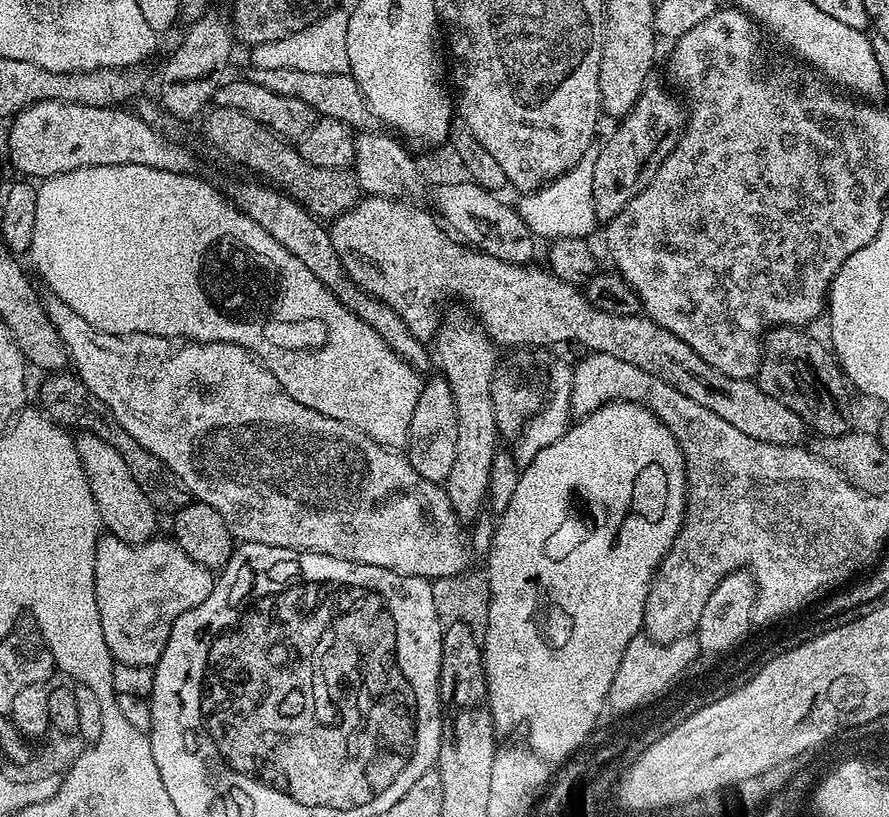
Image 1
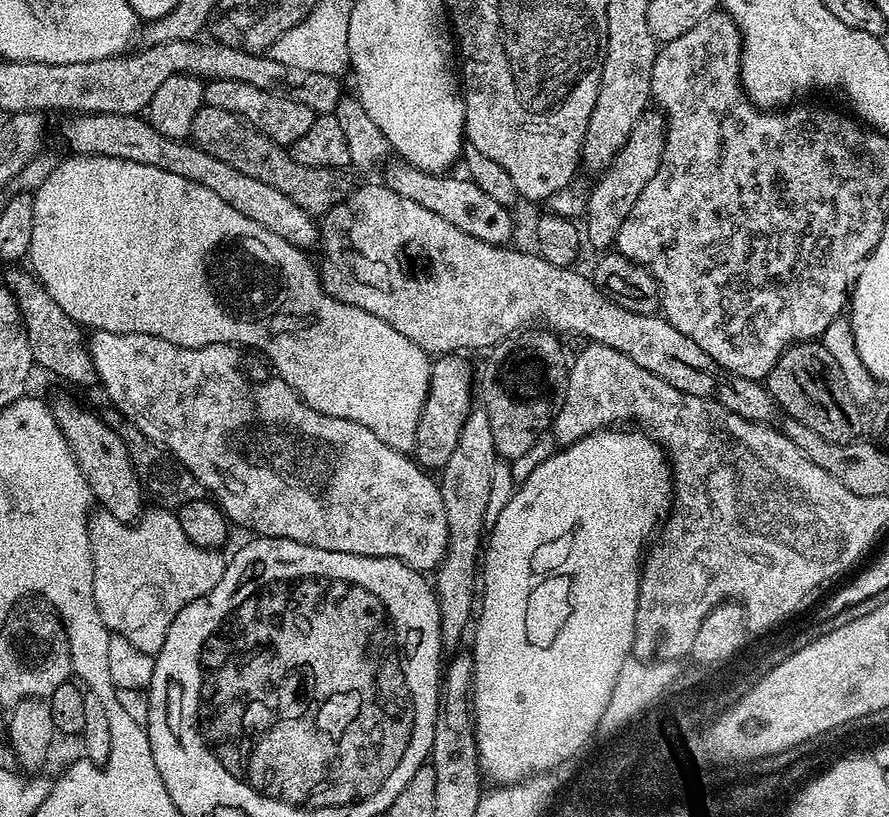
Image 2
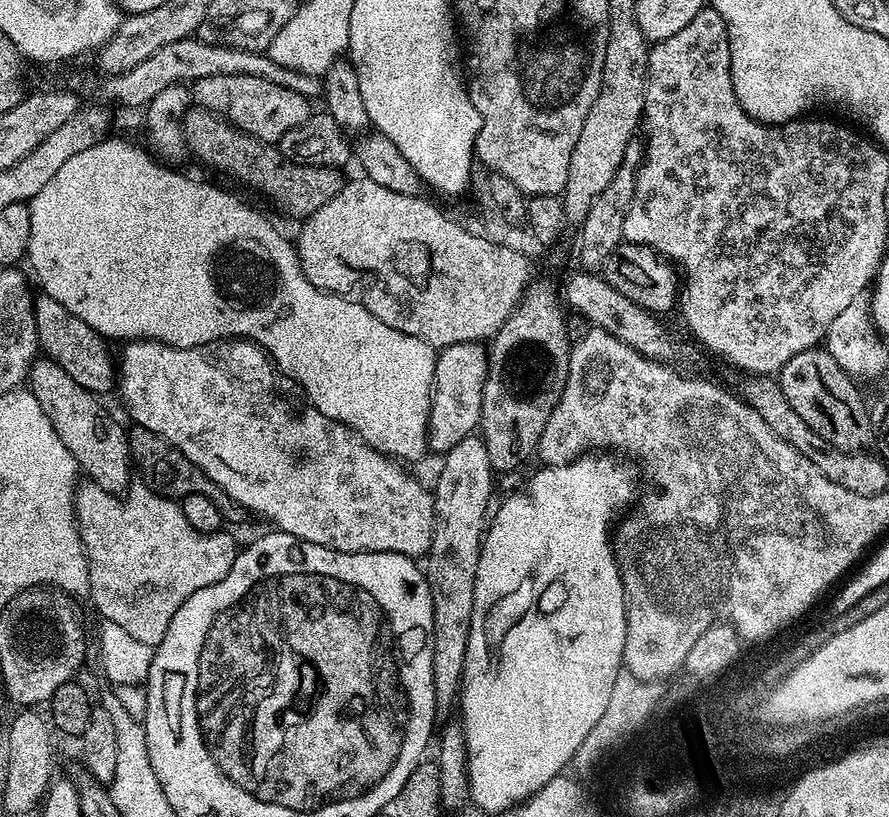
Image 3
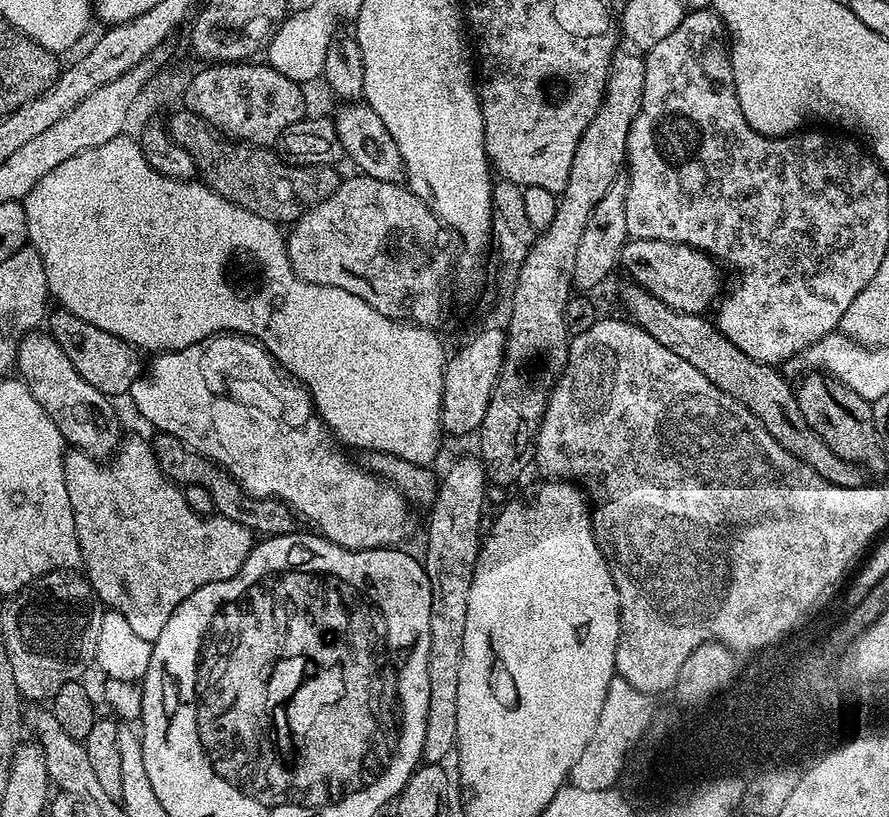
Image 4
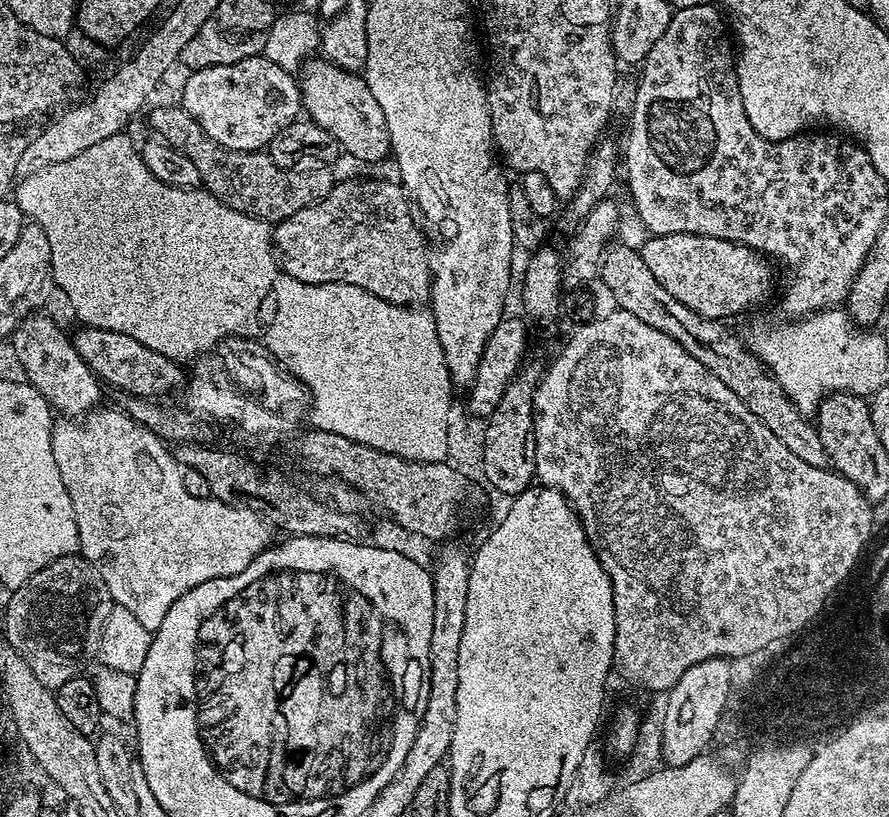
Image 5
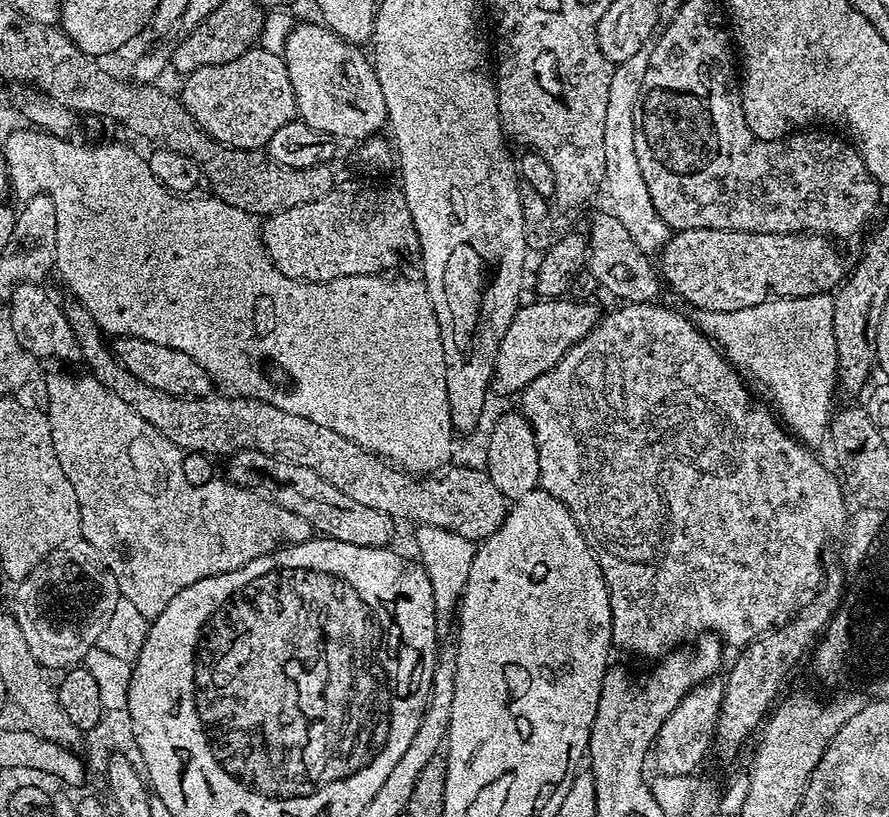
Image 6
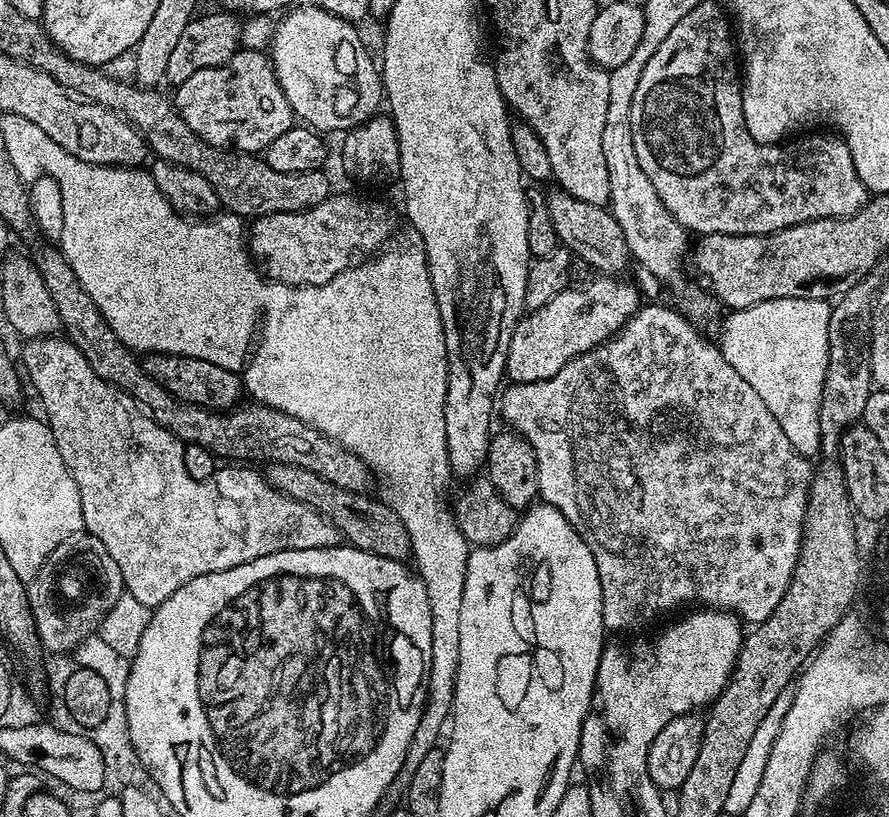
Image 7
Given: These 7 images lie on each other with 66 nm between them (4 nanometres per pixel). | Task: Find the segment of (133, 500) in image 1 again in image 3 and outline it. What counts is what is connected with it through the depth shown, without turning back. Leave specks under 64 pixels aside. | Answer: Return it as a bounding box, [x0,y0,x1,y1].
[27,358,134,493]

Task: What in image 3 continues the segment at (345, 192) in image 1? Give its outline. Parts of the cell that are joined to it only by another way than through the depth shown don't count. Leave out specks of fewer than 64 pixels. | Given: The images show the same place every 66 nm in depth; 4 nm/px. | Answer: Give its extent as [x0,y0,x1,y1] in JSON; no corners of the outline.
[184,106,346,218]

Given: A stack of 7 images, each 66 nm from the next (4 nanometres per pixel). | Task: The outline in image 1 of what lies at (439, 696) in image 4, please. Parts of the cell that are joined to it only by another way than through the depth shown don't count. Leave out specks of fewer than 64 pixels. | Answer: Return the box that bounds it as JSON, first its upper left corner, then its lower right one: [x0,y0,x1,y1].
[434,324,498,522]

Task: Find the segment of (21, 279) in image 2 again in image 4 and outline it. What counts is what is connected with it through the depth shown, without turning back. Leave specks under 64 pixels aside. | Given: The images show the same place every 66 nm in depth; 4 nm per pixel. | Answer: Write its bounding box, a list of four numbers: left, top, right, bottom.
[47,310,142,398]

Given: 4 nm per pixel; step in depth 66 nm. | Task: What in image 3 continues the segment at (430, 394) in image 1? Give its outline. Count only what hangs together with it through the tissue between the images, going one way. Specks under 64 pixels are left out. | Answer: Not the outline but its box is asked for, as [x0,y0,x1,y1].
[428,342,489,453]

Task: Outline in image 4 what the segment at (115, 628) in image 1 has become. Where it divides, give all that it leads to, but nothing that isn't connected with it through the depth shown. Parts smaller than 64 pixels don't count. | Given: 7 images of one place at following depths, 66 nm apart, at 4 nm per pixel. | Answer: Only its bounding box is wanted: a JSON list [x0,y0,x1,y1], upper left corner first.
[64,436,254,641]

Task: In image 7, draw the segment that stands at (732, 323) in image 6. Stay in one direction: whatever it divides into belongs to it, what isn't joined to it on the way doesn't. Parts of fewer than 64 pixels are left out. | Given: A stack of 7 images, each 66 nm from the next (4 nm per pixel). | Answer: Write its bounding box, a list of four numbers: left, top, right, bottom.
[718,298,832,458]

